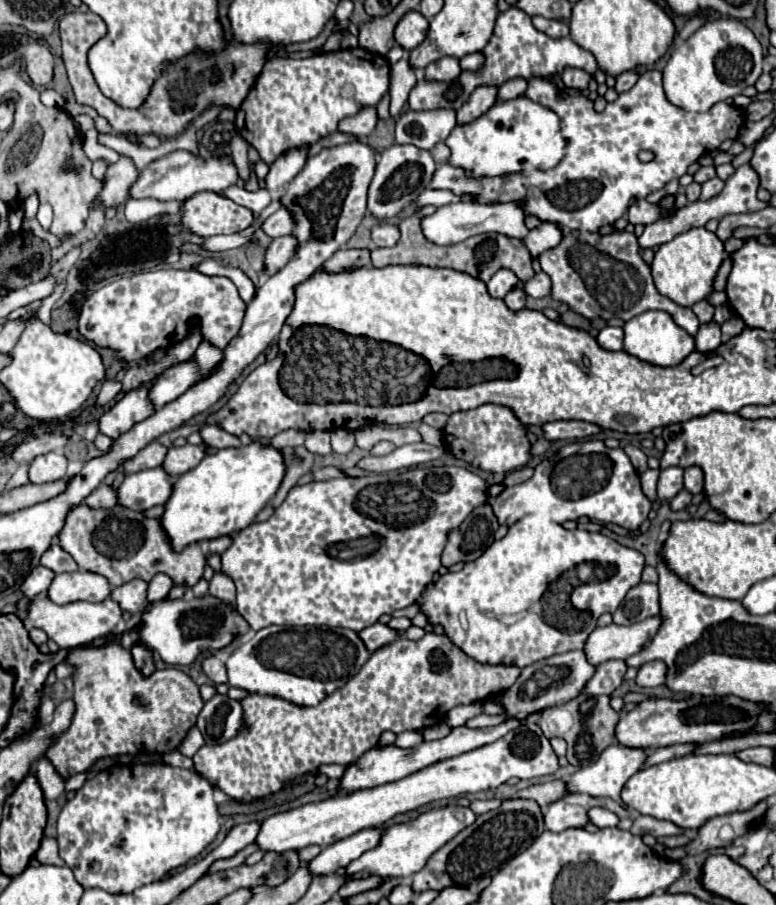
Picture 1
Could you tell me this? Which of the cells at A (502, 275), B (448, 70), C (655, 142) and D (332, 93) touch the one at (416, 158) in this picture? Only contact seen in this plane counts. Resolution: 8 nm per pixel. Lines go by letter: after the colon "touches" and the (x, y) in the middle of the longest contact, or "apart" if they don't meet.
A: apart
B: apart
C: touches (432, 175)
D: apart

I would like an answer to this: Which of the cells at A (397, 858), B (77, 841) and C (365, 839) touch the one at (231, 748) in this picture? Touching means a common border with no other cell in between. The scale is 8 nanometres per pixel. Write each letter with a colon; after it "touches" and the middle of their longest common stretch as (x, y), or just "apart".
A: apart
B: touches (204, 778)
C: apart

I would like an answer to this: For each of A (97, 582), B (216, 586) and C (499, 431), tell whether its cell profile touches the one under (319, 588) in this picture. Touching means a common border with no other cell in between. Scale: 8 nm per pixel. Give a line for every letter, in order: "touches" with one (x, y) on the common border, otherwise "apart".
A: apart
B: touches (234, 584)
C: touches (469, 466)

